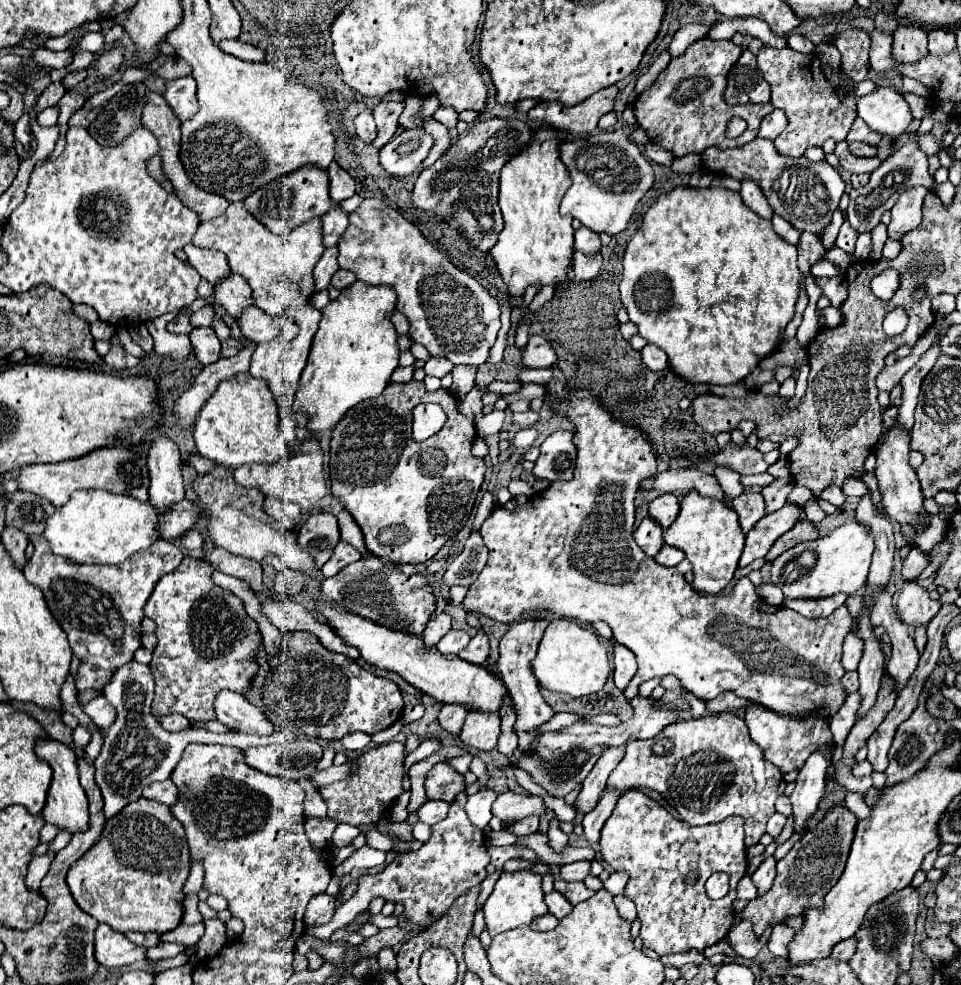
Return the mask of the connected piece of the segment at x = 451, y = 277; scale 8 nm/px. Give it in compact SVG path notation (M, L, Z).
M366 198L358 210L350 214L350 224L342 242L338 242L338 250L340 268L352 270L356 278L366 284L386 284L394 288L398 294L396 310L410 322L408 336L426 346L432 356L472 366L486 362L500 330L496 298L492 298L476 278L446 260L446 256L394 208L378 198Z

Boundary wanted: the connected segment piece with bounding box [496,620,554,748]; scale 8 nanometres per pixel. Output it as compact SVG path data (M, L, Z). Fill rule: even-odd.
M522 620L518 624L512 624L508 628L508 632L504 634L504 638L500 640L500 658L496 662L500 676L512 696L514 702L514 710L516 710L516 732L520 738L520 748L530 748L530 742L536 738L536 734L532 734L534 728L538 728L540 724L544 724L546 720L550 720L554 716L554 710L544 702L538 682L534 680L534 676L530 676L530 658L534 658L534 652L538 650L538 644L542 640L542 632L546 630L548 620Z

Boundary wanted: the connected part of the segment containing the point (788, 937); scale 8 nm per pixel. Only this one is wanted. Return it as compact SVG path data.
M774 926L772 934L770 934L770 940L768 940L768 948L774 956L778 958L788 958L788 944L794 940L794 930L790 926Z

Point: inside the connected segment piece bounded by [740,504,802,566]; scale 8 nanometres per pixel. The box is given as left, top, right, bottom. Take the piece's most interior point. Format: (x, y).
(759, 540)

